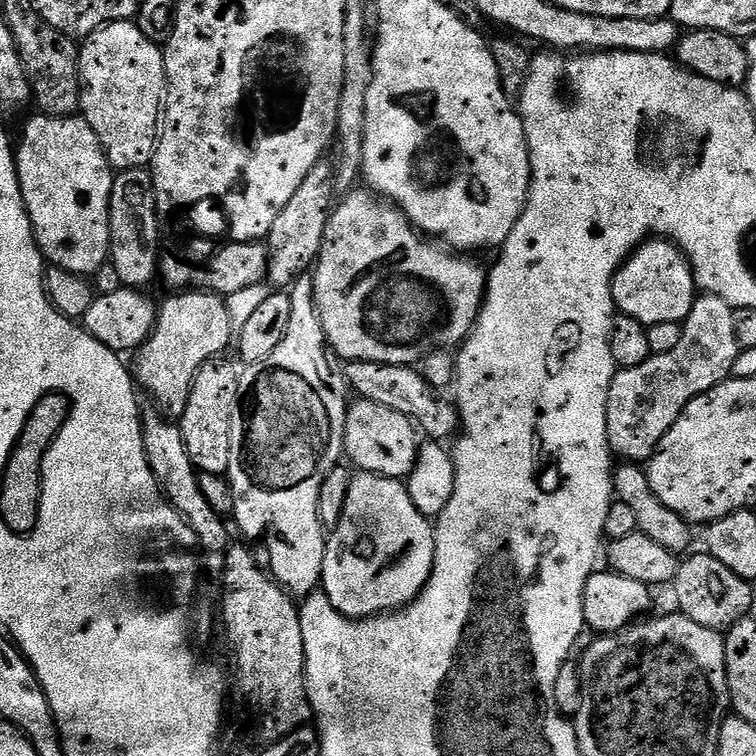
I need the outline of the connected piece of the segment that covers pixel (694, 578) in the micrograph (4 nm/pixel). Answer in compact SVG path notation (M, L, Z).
M700 550L697 556L691 556L680 560L680 569L670 585L671 591L676 591L676 604L680 607L677 609L698 622L698 626L717 630L727 630L747 617L752 608L753 585L738 578L734 570L726 570L726 566L722 566L718 558L708 555L707 551Z

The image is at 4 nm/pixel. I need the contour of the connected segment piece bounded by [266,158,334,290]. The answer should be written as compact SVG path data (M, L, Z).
M321 158L314 170L310 170L310 174L306 174L306 178L302 178L302 186L298 186L294 198L290 198L290 202L286 202L286 206L282 206L282 214L278 214L278 218L274 218L274 226L270 226L266 237L268 246L268 274L267 279L272 280L271 287L276 290L291 289L292 283L299 276L305 275L315 265L316 257L320 255L320 247L324 241L326 234L326 226L328 225L329 215L334 207L334 168L331 163L327 164L327 159Z

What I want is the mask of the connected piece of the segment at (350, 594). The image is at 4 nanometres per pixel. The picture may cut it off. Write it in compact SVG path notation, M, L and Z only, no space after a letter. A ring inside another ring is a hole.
M357 471L346 494L339 522L325 541L322 590L343 616L364 619L397 610L416 599L424 589L434 566L434 528L429 517L416 509L404 480L391 480L373 472Z

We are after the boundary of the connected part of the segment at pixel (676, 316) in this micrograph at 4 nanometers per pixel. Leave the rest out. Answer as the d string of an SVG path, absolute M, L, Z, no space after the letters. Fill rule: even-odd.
M649 238L620 265L612 280L612 302L623 315L642 322L645 326L658 322L681 323L690 314L698 289L692 276L692 267L684 253L668 238Z

